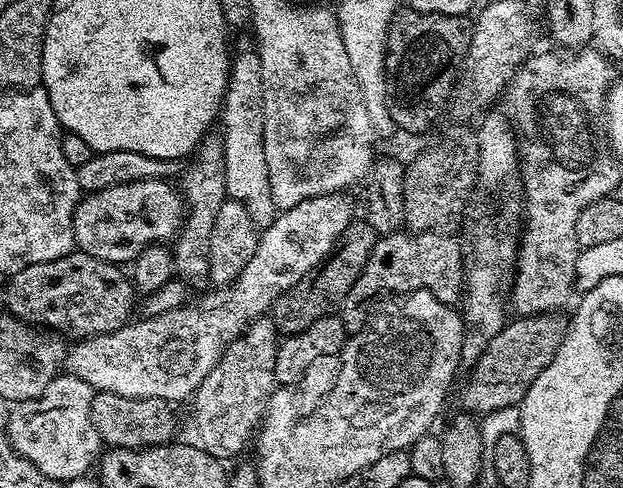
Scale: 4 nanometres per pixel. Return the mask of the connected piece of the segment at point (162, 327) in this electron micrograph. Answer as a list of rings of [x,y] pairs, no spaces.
[[[345,193],[311,197],[307,201],[299,201],[299,205],[291,209],[280,212],[270,226],[260,232],[255,253],[232,283],[213,289],[217,291],[203,296],[194,307],[182,305],[171,313],[156,315],[150,319],[141,317],[138,318],[138,323],[130,321],[114,331],[90,335],[74,342],[77,344],[68,348],[63,364],[64,370],[87,381],[87,385],[91,385],[94,392],[110,391],[136,399],[192,400],[199,385],[203,385],[207,373],[211,373],[211,369],[215,369],[215,365],[221,360],[225,348],[237,340],[254,319],[268,316],[274,301],[282,291],[291,289],[291,285],[298,283],[329,256],[329,250],[336,245],[343,229],[347,229],[350,223],[354,222],[353,203],[349,197]]]

